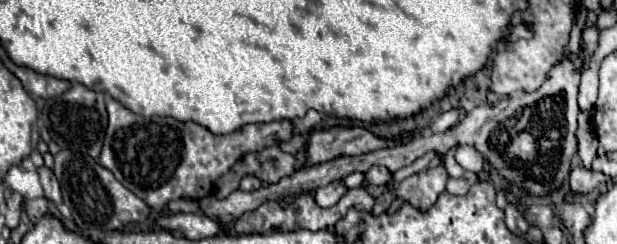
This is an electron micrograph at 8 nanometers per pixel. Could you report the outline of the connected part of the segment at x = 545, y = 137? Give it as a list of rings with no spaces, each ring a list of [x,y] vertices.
[[[589,25],[581,29],[581,41],[583,49],[579,49],[577,57],[565,57],[563,61],[555,63],[553,69],[547,73],[545,83],[533,91],[533,93],[521,93],[515,97],[501,99],[499,103],[493,105],[479,105],[473,111],[469,111],[455,127],[451,127],[445,133],[429,133],[425,131],[421,137],[415,137],[407,143],[377,149],[375,153],[363,153],[359,157],[339,157],[335,161],[327,161],[323,165],[315,165],[315,169],[297,169],[291,177],[281,179],[275,185],[261,187],[259,191],[243,193],[243,191],[233,191],[225,199],[217,197],[203,197],[199,201],[201,211],[209,217],[215,219],[223,225],[233,223],[237,217],[243,213],[257,209],[263,201],[269,199],[281,199],[285,195],[299,195],[305,191],[319,189],[323,185],[329,185],[335,179],[343,179],[351,173],[367,173],[369,167],[373,165],[383,165],[391,173],[397,169],[411,165],[415,159],[425,155],[427,151],[435,151],[437,155],[445,155],[449,149],[459,149],[463,145],[475,147],[485,163],[499,173],[507,187],[515,191],[515,195],[531,195],[531,197],[549,197],[551,193],[559,191],[561,185],[569,179],[571,173],[571,163],[577,153],[577,89],[579,89],[579,77],[583,73],[583,61],[589,59],[599,43],[599,33],[597,25]]]

